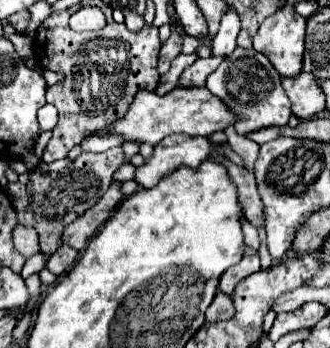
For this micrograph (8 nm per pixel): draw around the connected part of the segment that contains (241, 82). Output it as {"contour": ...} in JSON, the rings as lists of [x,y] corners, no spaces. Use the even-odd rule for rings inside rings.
{"contour":[[[236,47],[234,53],[224,57],[220,67],[208,77],[206,87],[212,95],[220,97],[236,115],[242,115],[242,119],[234,125],[238,135],[246,135],[254,129],[270,125],[286,125],[292,115],[290,99],[286,97],[280,83],[280,73],[274,69],[266,55],[254,49]]]}

